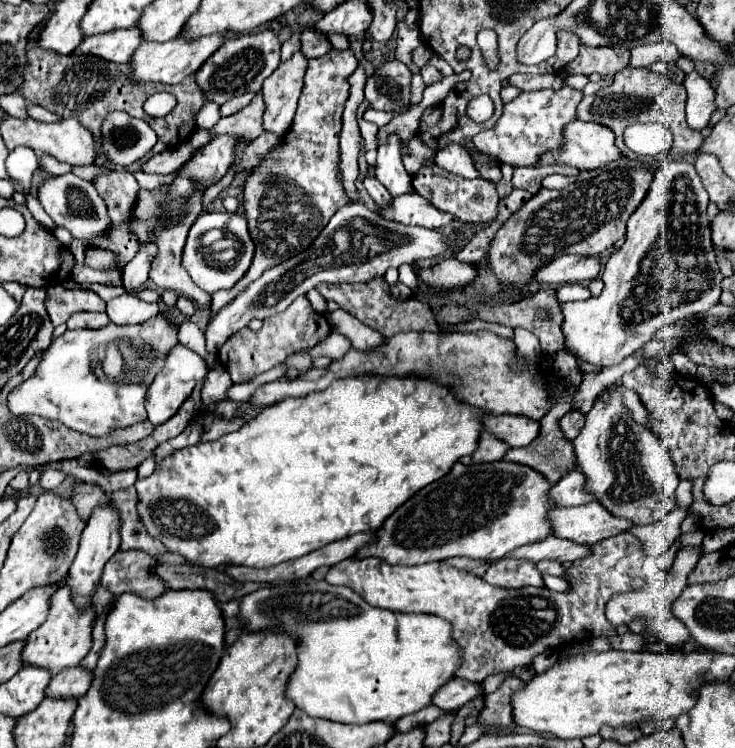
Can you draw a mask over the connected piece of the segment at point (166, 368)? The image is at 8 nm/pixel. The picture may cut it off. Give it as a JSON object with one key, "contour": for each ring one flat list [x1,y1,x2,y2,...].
{"contour":[[176,344,164,360,162,370,156,374,152,386,148,388,148,396,146,396,146,412,148,412,148,420,158,426,164,424,166,420,170,420,170,416,174,416,174,412,180,408,180,404,190,396,192,388,196,386,196,382,204,380,206,374,210,372,210,366,190,348]]}

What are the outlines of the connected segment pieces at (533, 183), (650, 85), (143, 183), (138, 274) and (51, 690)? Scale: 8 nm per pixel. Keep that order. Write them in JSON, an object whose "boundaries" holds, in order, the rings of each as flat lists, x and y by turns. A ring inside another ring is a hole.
{"boundaries":[[[546,166,546,168,534,168,534,170,514,170,512,176,512,184,514,188,524,188,532,195,536,194,540,187,542,180,552,174,562,174,566,176,577,176,579,171,570,166]],[[626,68,616,74,616,82,608,88,600,88,594,96,584,96,578,104,578,120,594,120,598,124,604,124,614,130,616,134,616,146,620,148,622,156,640,162,640,156,634,154,624,144,624,130,630,124,642,122,642,124,662,124,674,134,674,144,670,148,670,156,676,160,682,160,684,156,692,156,702,146,704,138,700,130,694,130,686,122,686,94,680,94,680,84,672,84,670,78,662,74,654,74,648,68],[596,100,596,110,594,110]],[[137,171,133,173,136,178,140,188,145,190,153,190,157,188,160,184,170,184,176,174,160,175,160,174,149,174,142,171]],[[148,244,146,248,142,248,126,266,124,266,124,274,122,274,122,280,124,280,124,288,126,292,134,294,138,292,136,286,132,286,130,282,146,282,148,280,148,270,150,270,150,260,152,256,156,254,156,246]],[[66,668,66,672,58,672,46,688,46,696,50,698,80,698,88,692,92,682,92,672,86,672,86,668]]]}

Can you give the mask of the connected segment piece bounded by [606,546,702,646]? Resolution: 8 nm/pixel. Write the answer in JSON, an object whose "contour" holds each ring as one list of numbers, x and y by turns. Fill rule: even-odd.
{"contour":[[686,546,676,554,676,560,674,560,672,568,662,574,662,580,652,580,644,588,638,588,638,590,630,590,630,592,624,592,624,594,614,594,610,598,610,602,606,604,606,618,610,620,610,624,612,626,622,626,622,624,630,624,632,620,640,618,640,620,644,620,646,630,656,640,660,640,668,646,682,646,684,642,688,642,690,632,682,624,682,620,678,620,672,614,672,604,680,596,680,592,688,586,686,578,694,570,694,564,698,564,700,556,702,556,700,546]]}

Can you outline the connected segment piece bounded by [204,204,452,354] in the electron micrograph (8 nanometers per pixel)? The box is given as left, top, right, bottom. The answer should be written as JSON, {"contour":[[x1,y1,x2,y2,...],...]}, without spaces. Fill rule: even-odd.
{"contour":[[346,204,340,208,322,234,298,256,286,260,286,264,278,264,266,270,256,282,252,282,244,292,240,292,230,304,218,310,206,330,206,348,210,354,218,354,222,344,240,328,248,326,252,318,266,318,286,310,294,298,312,290,318,282,368,282,372,278,384,276,390,266,400,266,402,262,420,262,444,256,452,248,450,238,440,234,434,228,418,228,398,224,394,220,386,220,378,216,378,212,368,210,362,204]]}

